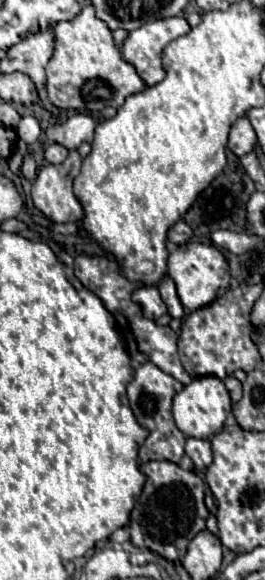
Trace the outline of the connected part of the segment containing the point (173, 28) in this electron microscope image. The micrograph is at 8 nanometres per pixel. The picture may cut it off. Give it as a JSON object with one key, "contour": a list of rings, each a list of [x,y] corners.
{"contour":[[[184,16],[154,20],[128,34],[128,38],[122,42],[122,56],[130,64],[134,64],[140,78],[148,86],[154,86],[166,76],[162,66],[164,48],[172,40],[188,32],[190,32],[190,24],[186,22]]]}

